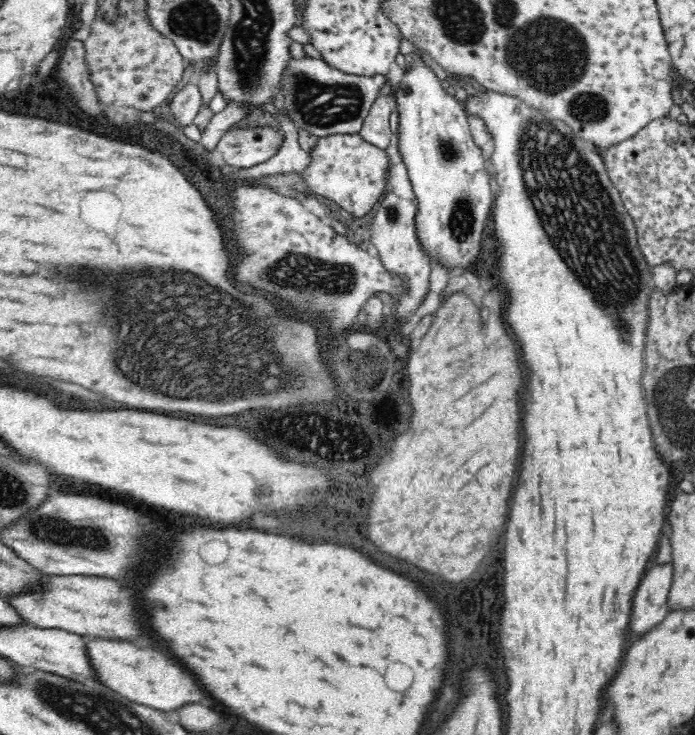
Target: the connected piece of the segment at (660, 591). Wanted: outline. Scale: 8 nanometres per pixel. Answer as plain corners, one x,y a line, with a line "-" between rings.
672,564
655,565
645,571
634,596
629,630
641,635
660,624
669,613
668,592
672,584

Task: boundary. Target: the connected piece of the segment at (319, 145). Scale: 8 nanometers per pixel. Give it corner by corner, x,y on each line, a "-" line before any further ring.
360,133
318,136
308,153
311,162
301,175
311,190
316,195
324,196
330,206
336,204
346,213
364,218
384,196
392,167
388,154
386,150
366,142

